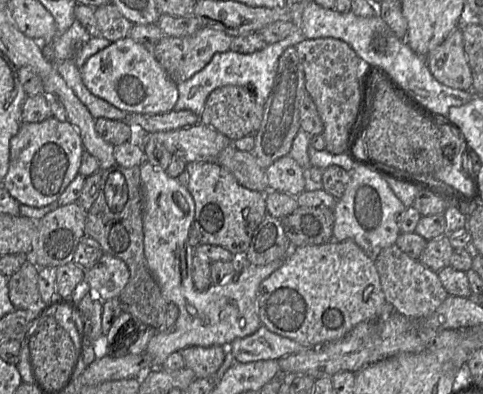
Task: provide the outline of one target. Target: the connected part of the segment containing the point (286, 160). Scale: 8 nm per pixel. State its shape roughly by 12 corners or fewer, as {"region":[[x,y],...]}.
{"region":[[289,155],[265,172],[269,191],[305,191],[304,169]]}

